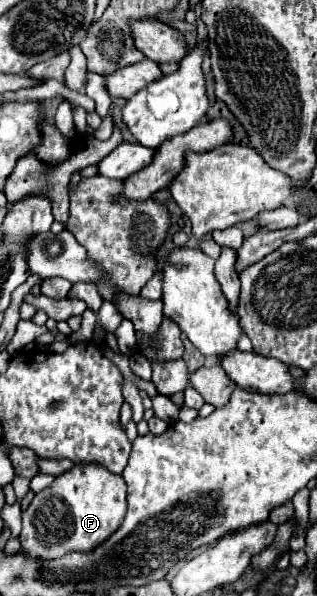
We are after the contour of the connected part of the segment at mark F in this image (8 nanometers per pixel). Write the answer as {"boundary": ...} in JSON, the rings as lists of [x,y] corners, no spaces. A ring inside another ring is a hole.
{"boundary":[[[75,464],[69,472],[35,494],[31,506],[23,510],[21,552],[31,560],[57,560],[69,552],[93,552],[123,524],[127,512],[127,492],[121,474],[113,474],[99,464]]]}

